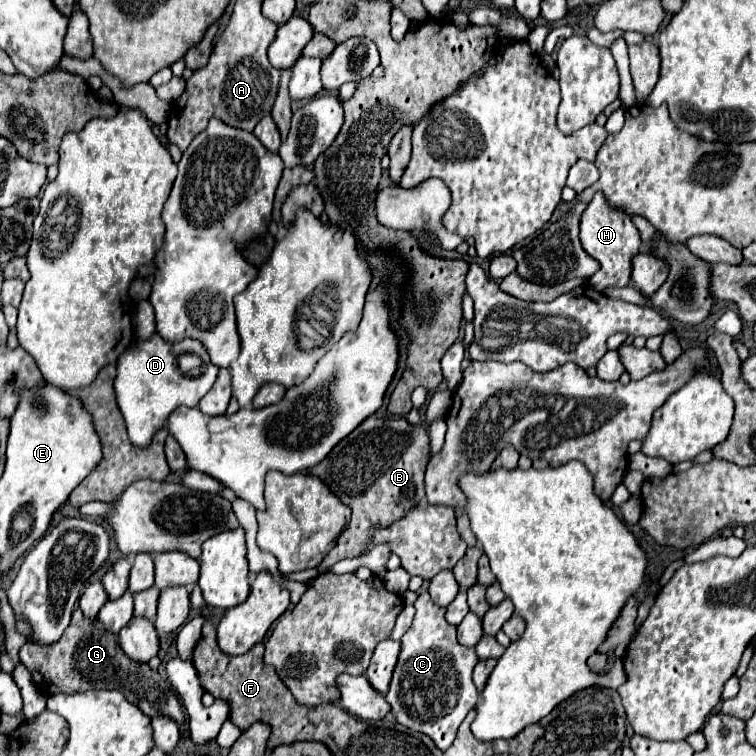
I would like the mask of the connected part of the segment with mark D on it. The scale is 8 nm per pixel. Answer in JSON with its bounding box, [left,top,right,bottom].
[115,334,219,448]

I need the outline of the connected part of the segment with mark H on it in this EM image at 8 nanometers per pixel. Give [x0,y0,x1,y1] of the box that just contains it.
[581,192,641,292]

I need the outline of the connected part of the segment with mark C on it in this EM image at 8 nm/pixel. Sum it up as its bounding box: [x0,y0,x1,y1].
[385,590,479,752]

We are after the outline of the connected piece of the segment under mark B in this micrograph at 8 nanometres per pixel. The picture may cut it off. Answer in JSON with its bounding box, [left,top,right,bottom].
[307,416,429,568]

